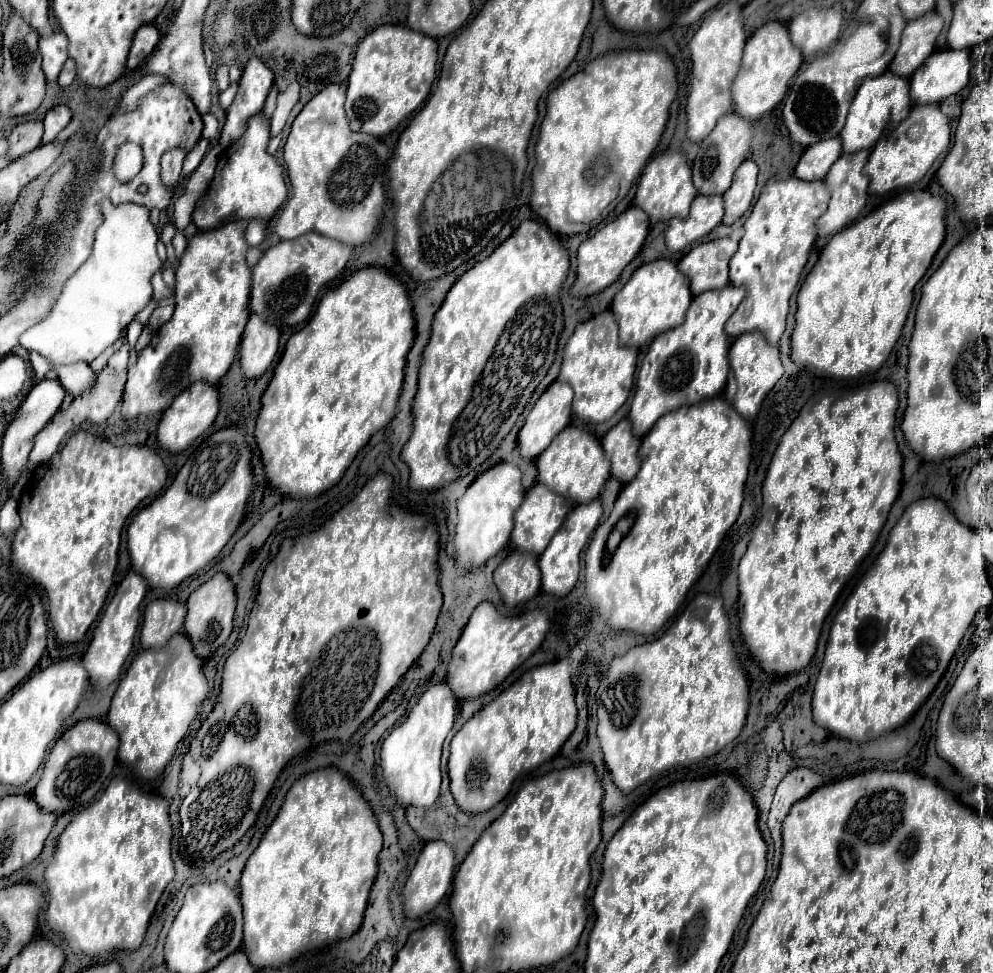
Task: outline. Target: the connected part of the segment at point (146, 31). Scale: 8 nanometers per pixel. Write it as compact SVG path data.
M144 25L136 31L134 35L134 43L132 43L132 49L130 49L130 55L128 55L128 69L136 69L148 55L150 51L154 51L154 47L158 45L160 41L160 33L154 25Z

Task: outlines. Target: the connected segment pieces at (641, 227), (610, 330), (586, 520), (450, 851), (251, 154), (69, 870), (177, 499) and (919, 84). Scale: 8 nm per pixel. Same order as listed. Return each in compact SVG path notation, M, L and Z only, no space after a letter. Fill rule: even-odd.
M632 205L622 215L618 215L612 223L608 223L602 231L598 231L594 237L586 239L578 247L578 269L576 269L578 277L572 287L572 293L588 297L588 295L600 293L602 289L612 285L618 279L618 275L622 273L622 269L638 255L638 251L648 235L648 227L650 227L648 215L640 207Z
M604 311L580 323L564 347L564 363L558 375L558 381L566 381L574 389L574 415L588 423L602 423L610 419L630 397L636 361L638 349L622 347L618 341L618 325L612 311Z
M600 499L576 505L566 515L562 527L552 537L550 545L540 555L540 561L538 561L540 563L540 571L542 571L542 589L546 593L550 593L554 597L564 597L564 595L568 595L572 591L572 587L576 585L578 575L580 575L580 553L586 547L586 543L590 541L590 535L598 527L600 519L602 519L602 503L600 503Z
M430 841L424 845L414 869L408 875L408 881L404 885L404 913L406 917L422 917L430 909L436 907L436 903L446 895L450 889L454 877L454 847L446 841Z
M262 113L250 117L242 139L238 139L228 151L228 161L222 167L222 177L214 177L204 201L192 213L192 221L200 231L216 229L226 219L270 219L286 201L288 189L284 183L282 167L272 155L268 155L268 141L268 119Z
M114 777L100 799L80 811L60 835L54 859L44 871L50 895L46 919L68 939L74 953L132 951L142 943L156 903L174 877L168 807L166 797L138 791L130 781Z
M228 427L222 431L216 431L210 435L184 463L184 467L178 471L172 485L162 493L158 499L154 499L148 507L138 511L128 525L128 553L132 561L132 569L138 571L150 587L160 589L174 589L184 579L206 567L230 541L234 531L238 529L244 511L246 501L254 487L254 475L250 467L250 449L244 439L244 431L238 427Z
M944 49L932 53L910 77L912 103L940 103L968 85L970 53Z

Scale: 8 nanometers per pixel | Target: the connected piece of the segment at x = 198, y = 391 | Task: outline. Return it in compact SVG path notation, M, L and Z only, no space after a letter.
M206 381L192 383L186 391L174 397L170 407L162 413L162 419L158 423L158 443L170 453L182 453L196 437L200 437L214 423L218 415L218 407L220 407L220 401L214 385Z

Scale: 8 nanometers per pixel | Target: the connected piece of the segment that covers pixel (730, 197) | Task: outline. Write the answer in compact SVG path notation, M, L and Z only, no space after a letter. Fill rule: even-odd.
M750 159L742 163L742 167L738 167L738 171L734 173L732 185L724 193L724 205L726 205L726 213L722 221L724 225L732 225L734 221L738 221L752 205L754 189L756 189L756 175L758 175L758 167Z

